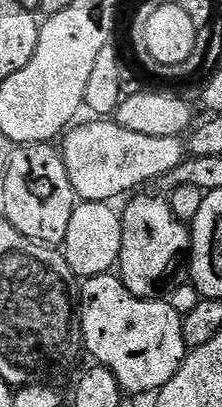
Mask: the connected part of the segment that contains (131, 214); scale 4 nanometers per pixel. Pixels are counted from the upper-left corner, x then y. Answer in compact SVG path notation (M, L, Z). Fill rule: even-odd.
M145 193L134 194L128 200L130 203L126 205L125 211L120 212L122 247L119 278L121 284L135 297L156 299L166 294L164 291L176 281L177 274L186 266L191 250L191 231L175 217L164 194L141 194Z

